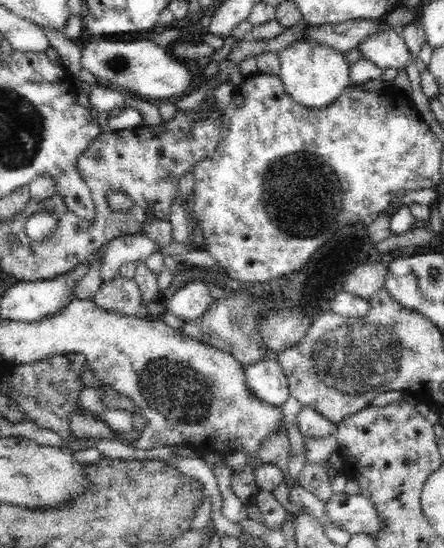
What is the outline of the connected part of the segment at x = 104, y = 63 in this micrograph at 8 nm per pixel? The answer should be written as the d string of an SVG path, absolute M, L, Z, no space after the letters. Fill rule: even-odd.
M152 40L89 42L82 48L82 67L96 78L114 82L120 88L126 88L135 96L145 100L188 95L194 89L196 82L196 76L184 61L177 59L171 50L167 51Z

